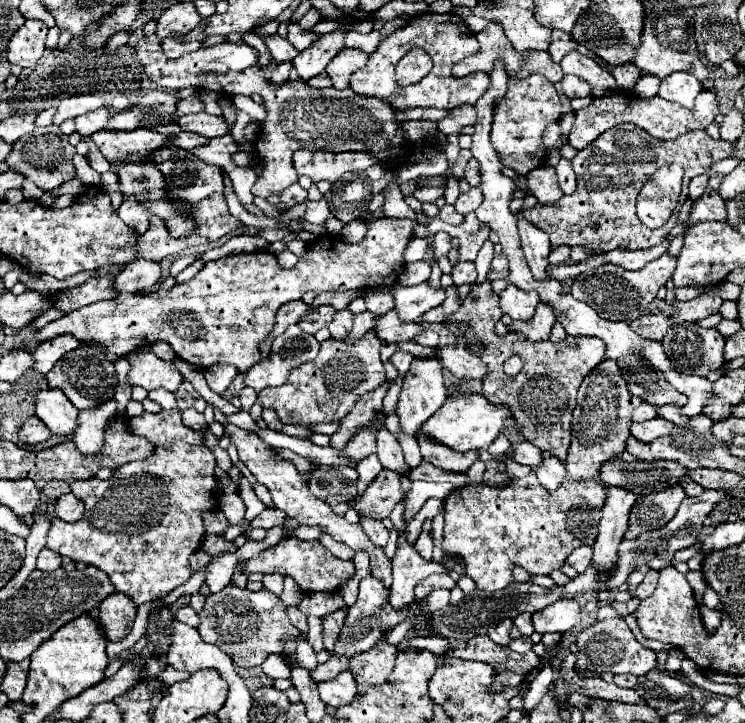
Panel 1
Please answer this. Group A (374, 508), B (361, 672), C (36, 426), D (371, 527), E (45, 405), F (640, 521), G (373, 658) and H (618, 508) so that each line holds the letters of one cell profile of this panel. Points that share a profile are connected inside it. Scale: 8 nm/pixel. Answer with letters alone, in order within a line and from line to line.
A
B G
C
D
E
F
H

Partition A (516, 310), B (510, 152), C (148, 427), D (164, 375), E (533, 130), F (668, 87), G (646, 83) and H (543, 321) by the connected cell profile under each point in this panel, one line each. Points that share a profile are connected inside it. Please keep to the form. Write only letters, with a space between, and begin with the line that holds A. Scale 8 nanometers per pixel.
A
B E
C
D
F
G
H

